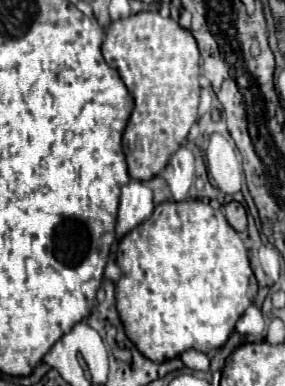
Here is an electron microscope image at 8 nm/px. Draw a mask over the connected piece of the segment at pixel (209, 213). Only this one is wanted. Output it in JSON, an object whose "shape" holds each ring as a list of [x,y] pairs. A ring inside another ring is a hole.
{"shape":[[[189,198],[180,203],[164,201],[156,205],[150,219],[122,237],[116,263],[122,269],[122,277],[116,283],[116,307],[120,319],[124,317],[126,335],[154,363],[174,359],[188,349],[202,353],[220,349],[258,291],[258,281],[240,235],[228,225],[222,211],[210,207],[206,200]]]}

